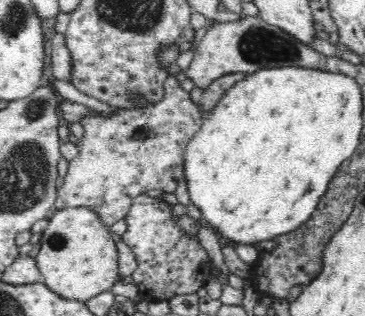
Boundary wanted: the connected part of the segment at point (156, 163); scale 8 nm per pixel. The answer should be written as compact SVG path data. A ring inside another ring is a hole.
M182 38L172 45L165 46L157 54L157 61L162 70L166 71L164 95L162 99L146 102L145 105L131 107L113 107L109 113L97 112L91 109L90 114L83 116L80 123L84 126L84 137L77 145L78 155L68 164L68 172L64 177L64 185L57 189L55 207L58 210L66 208L90 207L106 225L112 225L127 216L128 208L139 195L152 189L162 189L174 193L178 183L183 178L183 148L190 143L191 138L202 127L205 111L191 98L190 91L184 90L180 80L170 71L170 65L176 64L178 57L184 52L181 49Z

